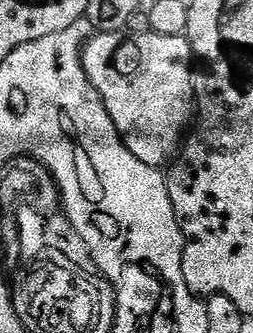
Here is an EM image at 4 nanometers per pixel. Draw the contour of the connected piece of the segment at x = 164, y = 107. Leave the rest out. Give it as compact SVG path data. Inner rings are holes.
M95 32L81 55L85 74L109 110L123 145L145 166L162 169L170 165L193 120L195 81L186 35Z

